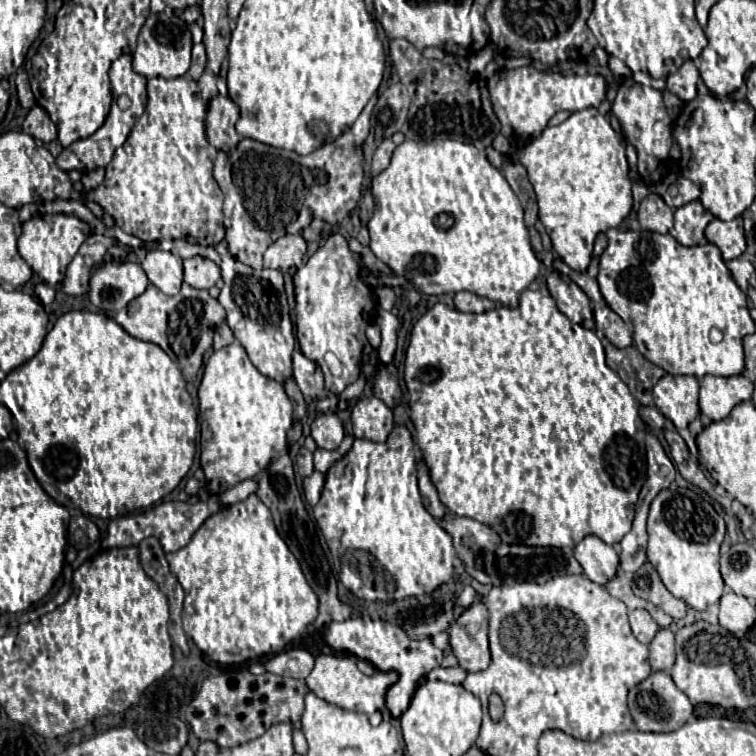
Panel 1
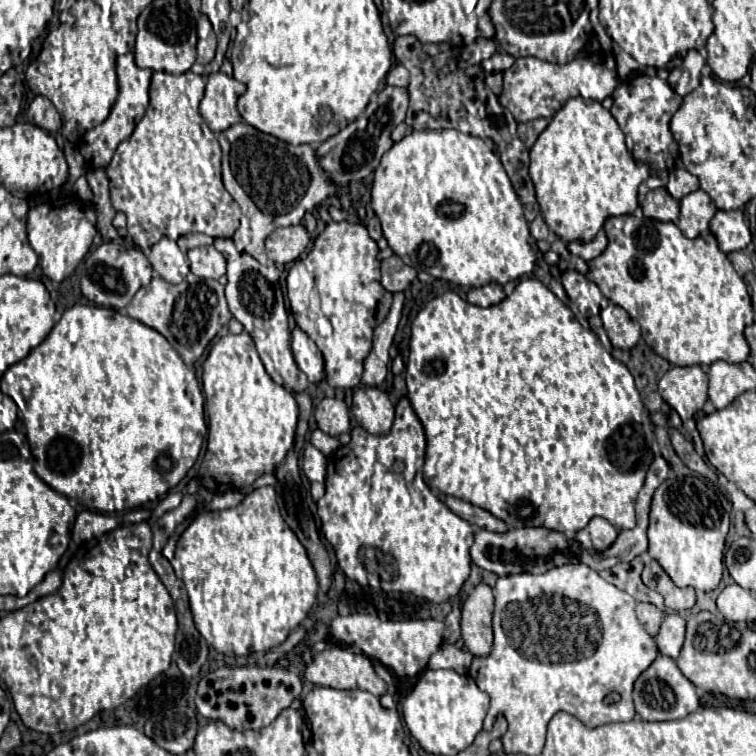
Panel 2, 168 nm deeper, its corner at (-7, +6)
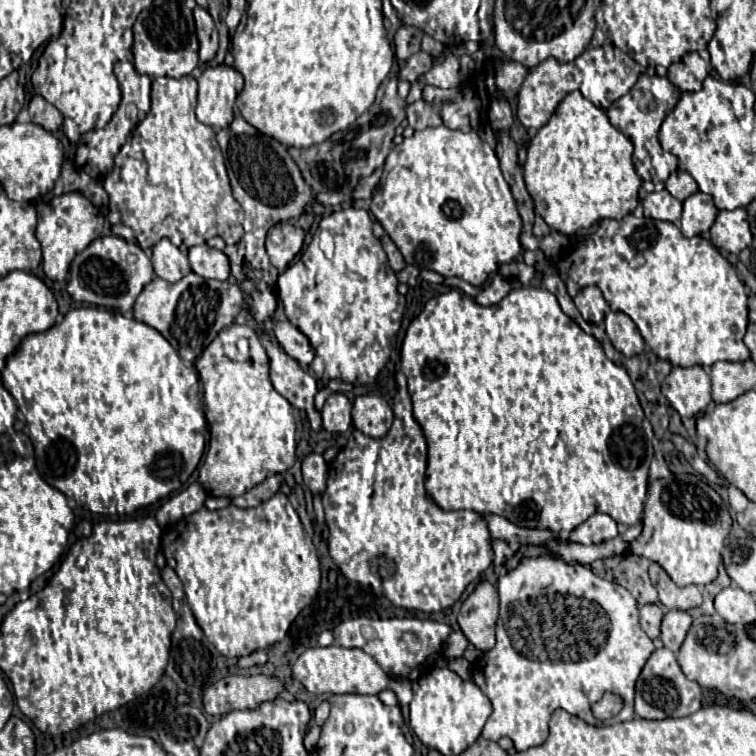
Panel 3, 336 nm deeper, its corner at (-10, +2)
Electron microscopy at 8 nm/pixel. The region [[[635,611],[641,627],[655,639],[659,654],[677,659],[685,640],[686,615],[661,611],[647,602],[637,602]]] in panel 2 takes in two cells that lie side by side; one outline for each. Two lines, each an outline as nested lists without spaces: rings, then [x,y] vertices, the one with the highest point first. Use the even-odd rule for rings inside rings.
[[[637,602],[635,611],[641,627],[644,627],[651,637],[656,636],[667,611],[661,611],[652,603],[647,602]]]
[[[667,611],[656,636],[655,643],[659,654],[677,659],[685,640],[686,615]]]

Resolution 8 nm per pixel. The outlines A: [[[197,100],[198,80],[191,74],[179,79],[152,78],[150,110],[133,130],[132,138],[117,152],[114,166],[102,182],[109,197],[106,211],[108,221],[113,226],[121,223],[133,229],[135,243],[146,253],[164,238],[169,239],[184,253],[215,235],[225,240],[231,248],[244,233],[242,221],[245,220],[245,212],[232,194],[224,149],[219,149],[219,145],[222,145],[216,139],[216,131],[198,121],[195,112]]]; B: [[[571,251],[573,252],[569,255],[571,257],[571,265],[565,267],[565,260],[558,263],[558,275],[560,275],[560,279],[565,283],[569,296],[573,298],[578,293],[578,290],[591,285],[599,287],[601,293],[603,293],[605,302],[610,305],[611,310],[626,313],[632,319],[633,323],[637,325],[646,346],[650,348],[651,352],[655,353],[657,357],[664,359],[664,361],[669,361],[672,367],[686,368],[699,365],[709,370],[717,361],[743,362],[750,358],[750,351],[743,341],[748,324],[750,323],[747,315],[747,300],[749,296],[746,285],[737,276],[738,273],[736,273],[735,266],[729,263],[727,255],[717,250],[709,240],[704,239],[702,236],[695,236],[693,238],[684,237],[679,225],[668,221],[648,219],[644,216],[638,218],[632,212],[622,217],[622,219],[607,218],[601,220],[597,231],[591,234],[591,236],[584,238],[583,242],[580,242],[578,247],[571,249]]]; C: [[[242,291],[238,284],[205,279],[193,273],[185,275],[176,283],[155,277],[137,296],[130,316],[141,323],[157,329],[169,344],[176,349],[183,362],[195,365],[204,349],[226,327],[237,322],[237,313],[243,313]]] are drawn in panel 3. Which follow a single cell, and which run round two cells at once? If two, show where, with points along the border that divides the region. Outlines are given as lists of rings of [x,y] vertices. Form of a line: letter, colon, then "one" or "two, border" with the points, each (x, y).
A: one
B: one
C: one

